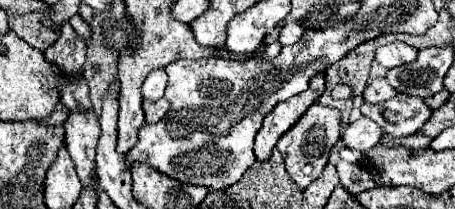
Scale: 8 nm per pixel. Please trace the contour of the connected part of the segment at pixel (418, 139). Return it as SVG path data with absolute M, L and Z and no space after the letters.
M418 132L405 138L393 138L393 136L383 136L385 146L403 146L414 150L428 148L432 139Z

